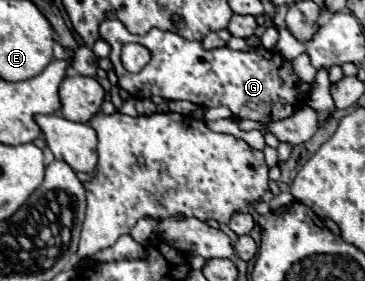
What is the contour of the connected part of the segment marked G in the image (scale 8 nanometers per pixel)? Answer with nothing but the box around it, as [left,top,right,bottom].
[100,20,310,122]

